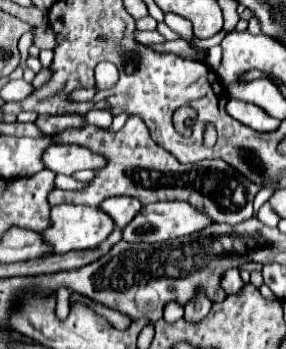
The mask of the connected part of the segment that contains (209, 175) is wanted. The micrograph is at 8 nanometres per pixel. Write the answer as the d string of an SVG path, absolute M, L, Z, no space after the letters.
M129 116L127 124L117 134L111 134L97 126L85 126L85 128L67 128L65 132L57 134L55 138L59 144L87 146L87 148L103 154L109 160L109 164L105 168L97 170L97 178L93 182L89 182L89 188L83 192L69 192L69 190L55 188L49 194L51 206L57 206L57 204L99 206L105 198L111 198L111 196L133 196L133 198L139 198L143 204L151 204L151 202L159 202L159 200L185 200L185 202L197 206L199 210L207 212L215 222L225 222L225 224L239 224L239 222L245 222L247 218L253 218L253 198L261 190L261 186L247 182L247 178L243 178L243 174L239 174L233 166L229 166L223 160L201 160L197 164L181 164L173 154L169 154L167 150L163 150L159 144L153 142L145 122L139 116Z

